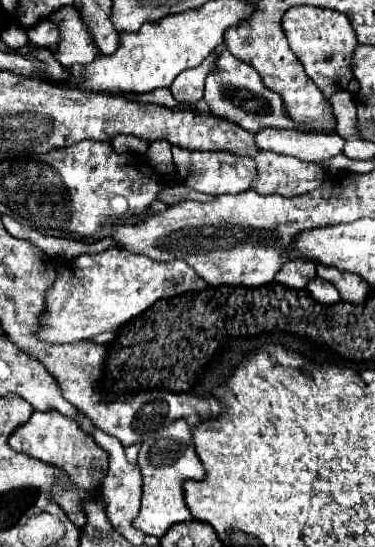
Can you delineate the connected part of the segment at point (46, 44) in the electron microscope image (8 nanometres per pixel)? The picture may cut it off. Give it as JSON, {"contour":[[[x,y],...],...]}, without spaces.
{"contour":[[[42,20],[40,24],[36,24],[36,28],[28,30],[28,38],[40,48],[52,50],[58,44],[58,28],[52,20]]]}

